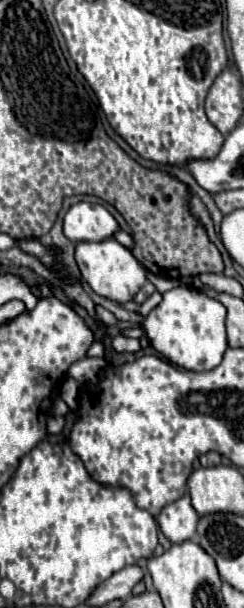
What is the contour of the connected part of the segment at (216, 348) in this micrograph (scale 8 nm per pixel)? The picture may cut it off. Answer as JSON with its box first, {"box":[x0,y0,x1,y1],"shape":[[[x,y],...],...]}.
{"box":[145,287,227,371],"shape":[[[175,287],[163,295],[163,301],[147,315],[145,319],[145,335],[151,339],[151,345],[171,363],[187,369],[187,371],[209,371],[221,363],[221,357],[227,349],[227,333],[225,333],[225,315],[227,309],[217,299],[205,295],[203,291],[191,287]]]}

